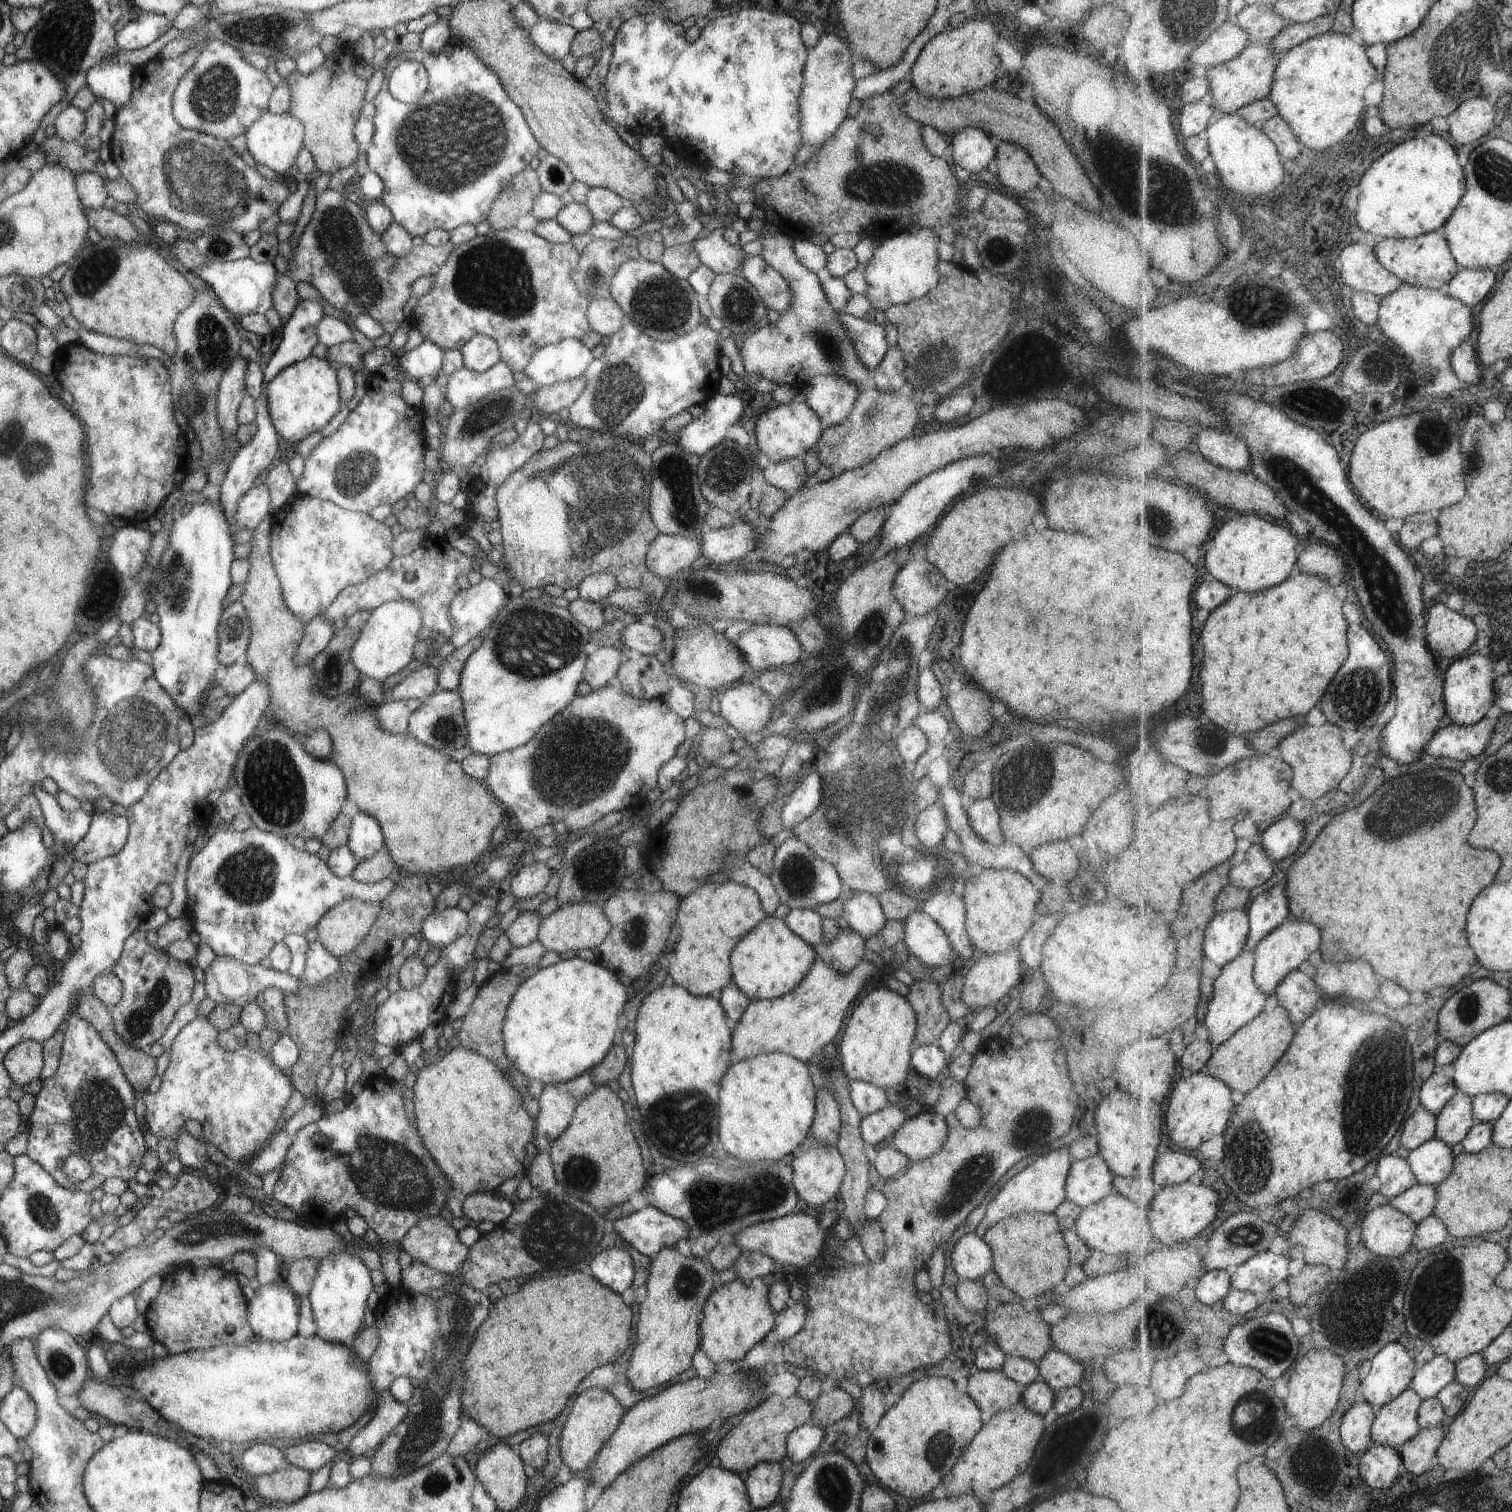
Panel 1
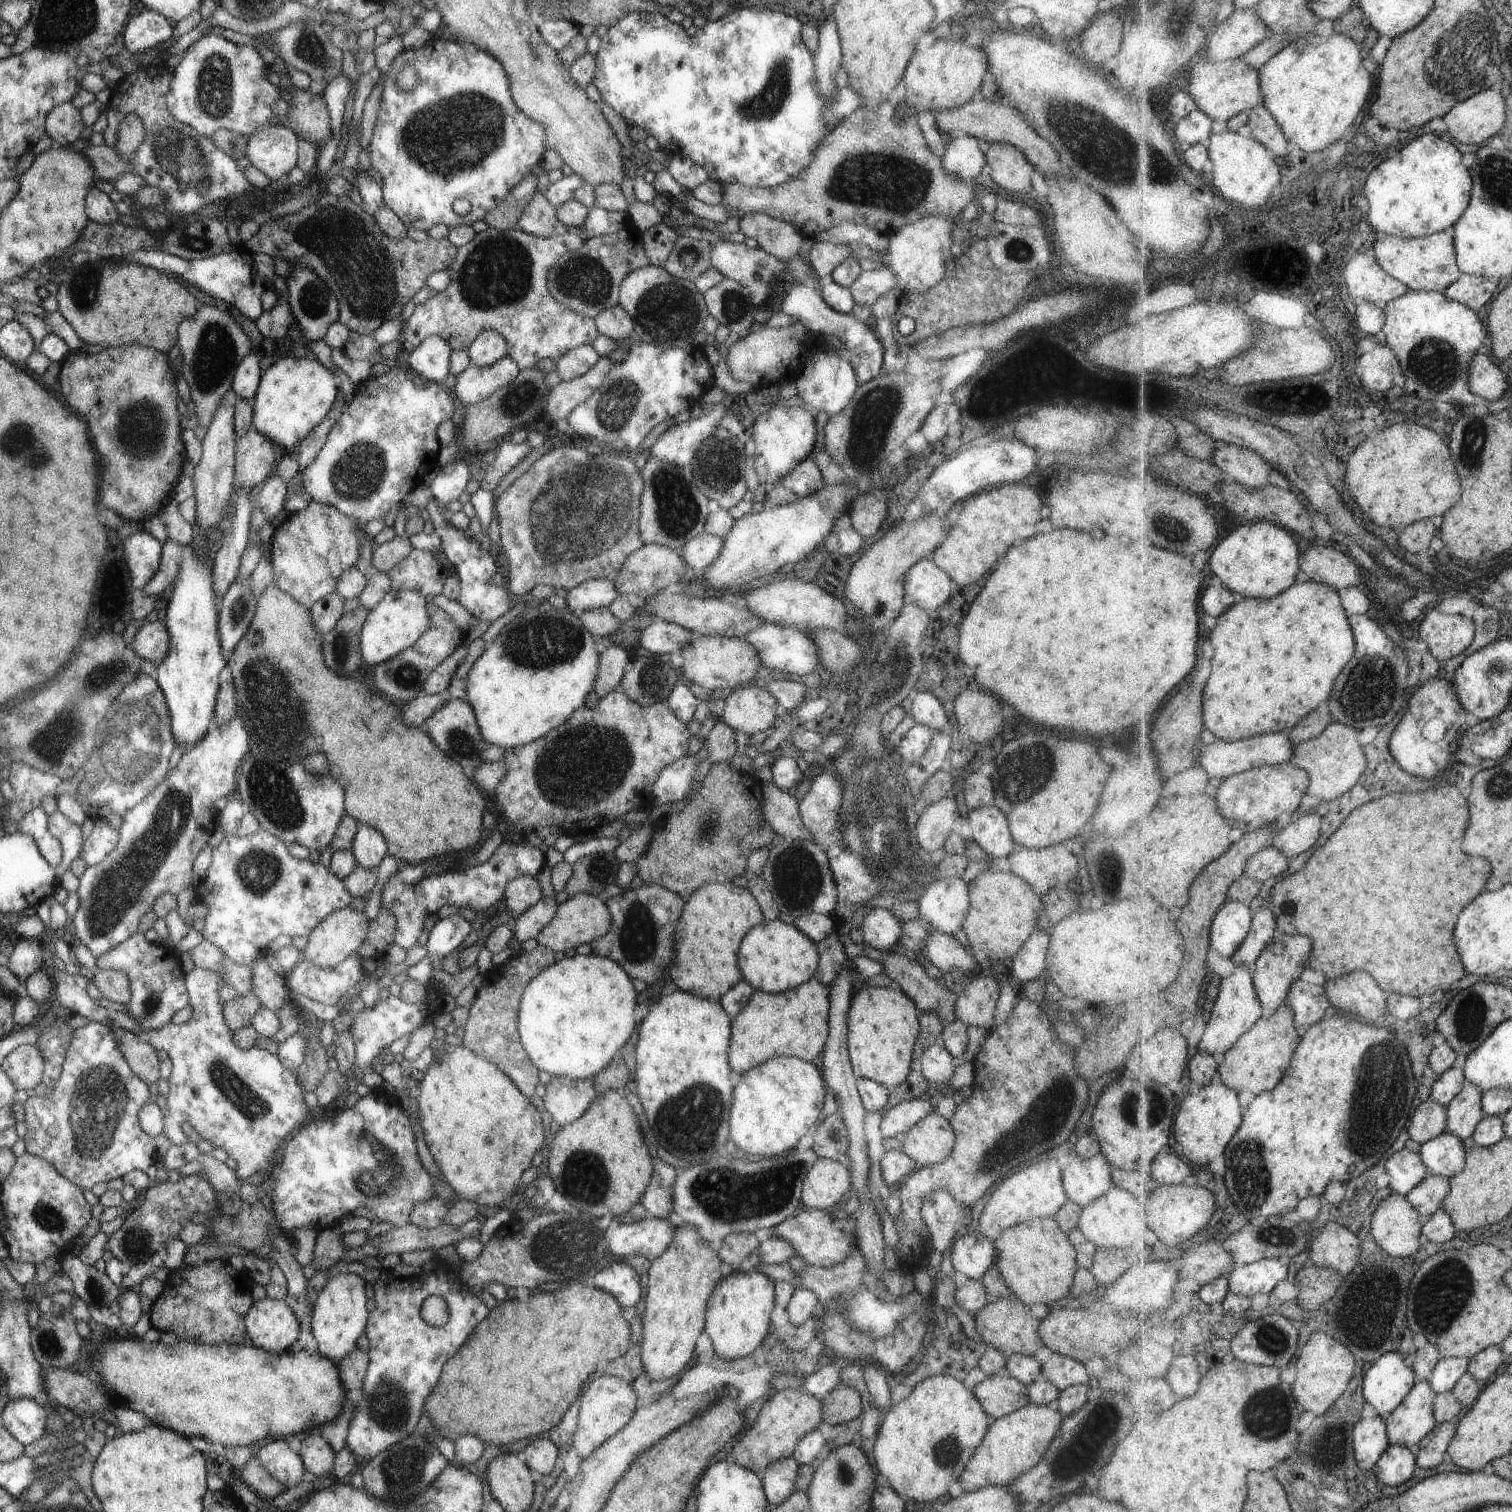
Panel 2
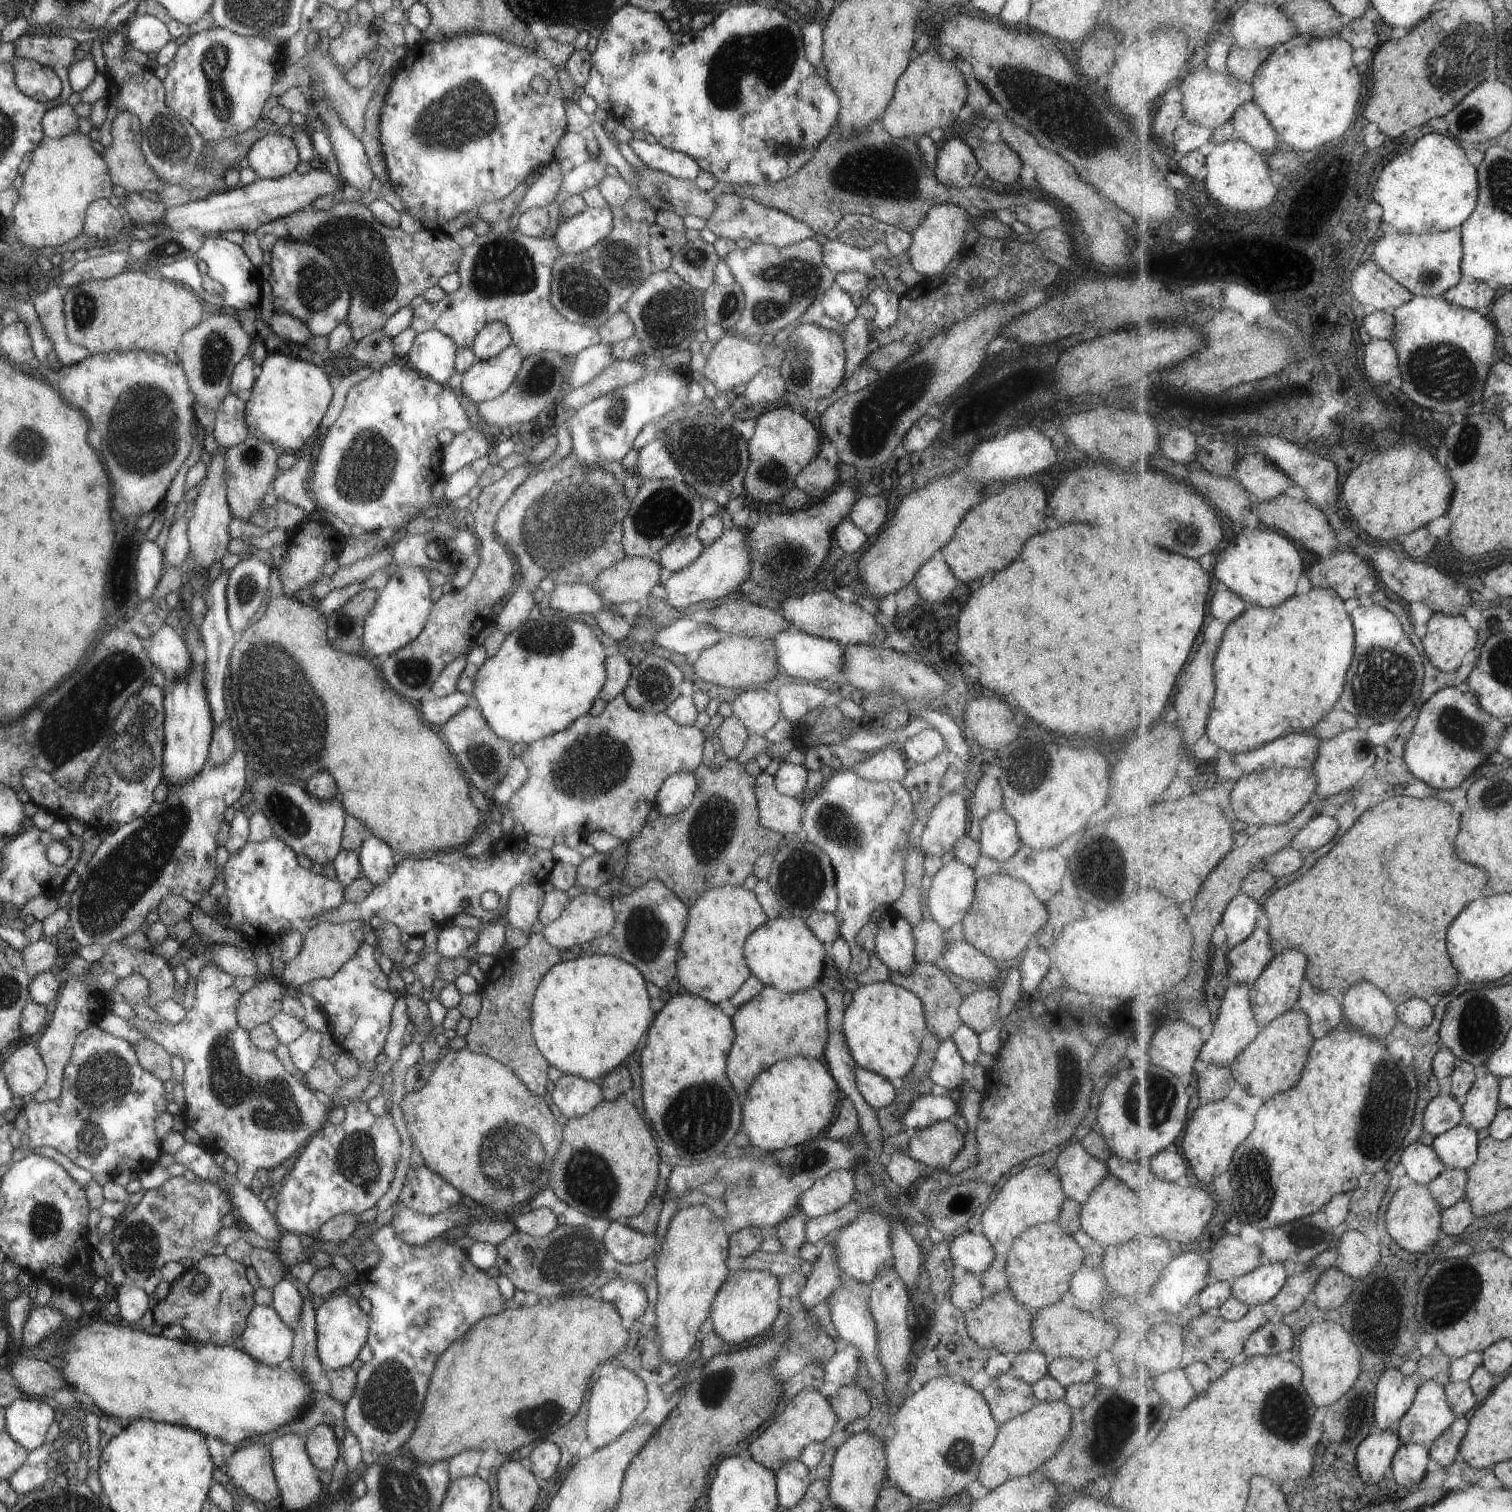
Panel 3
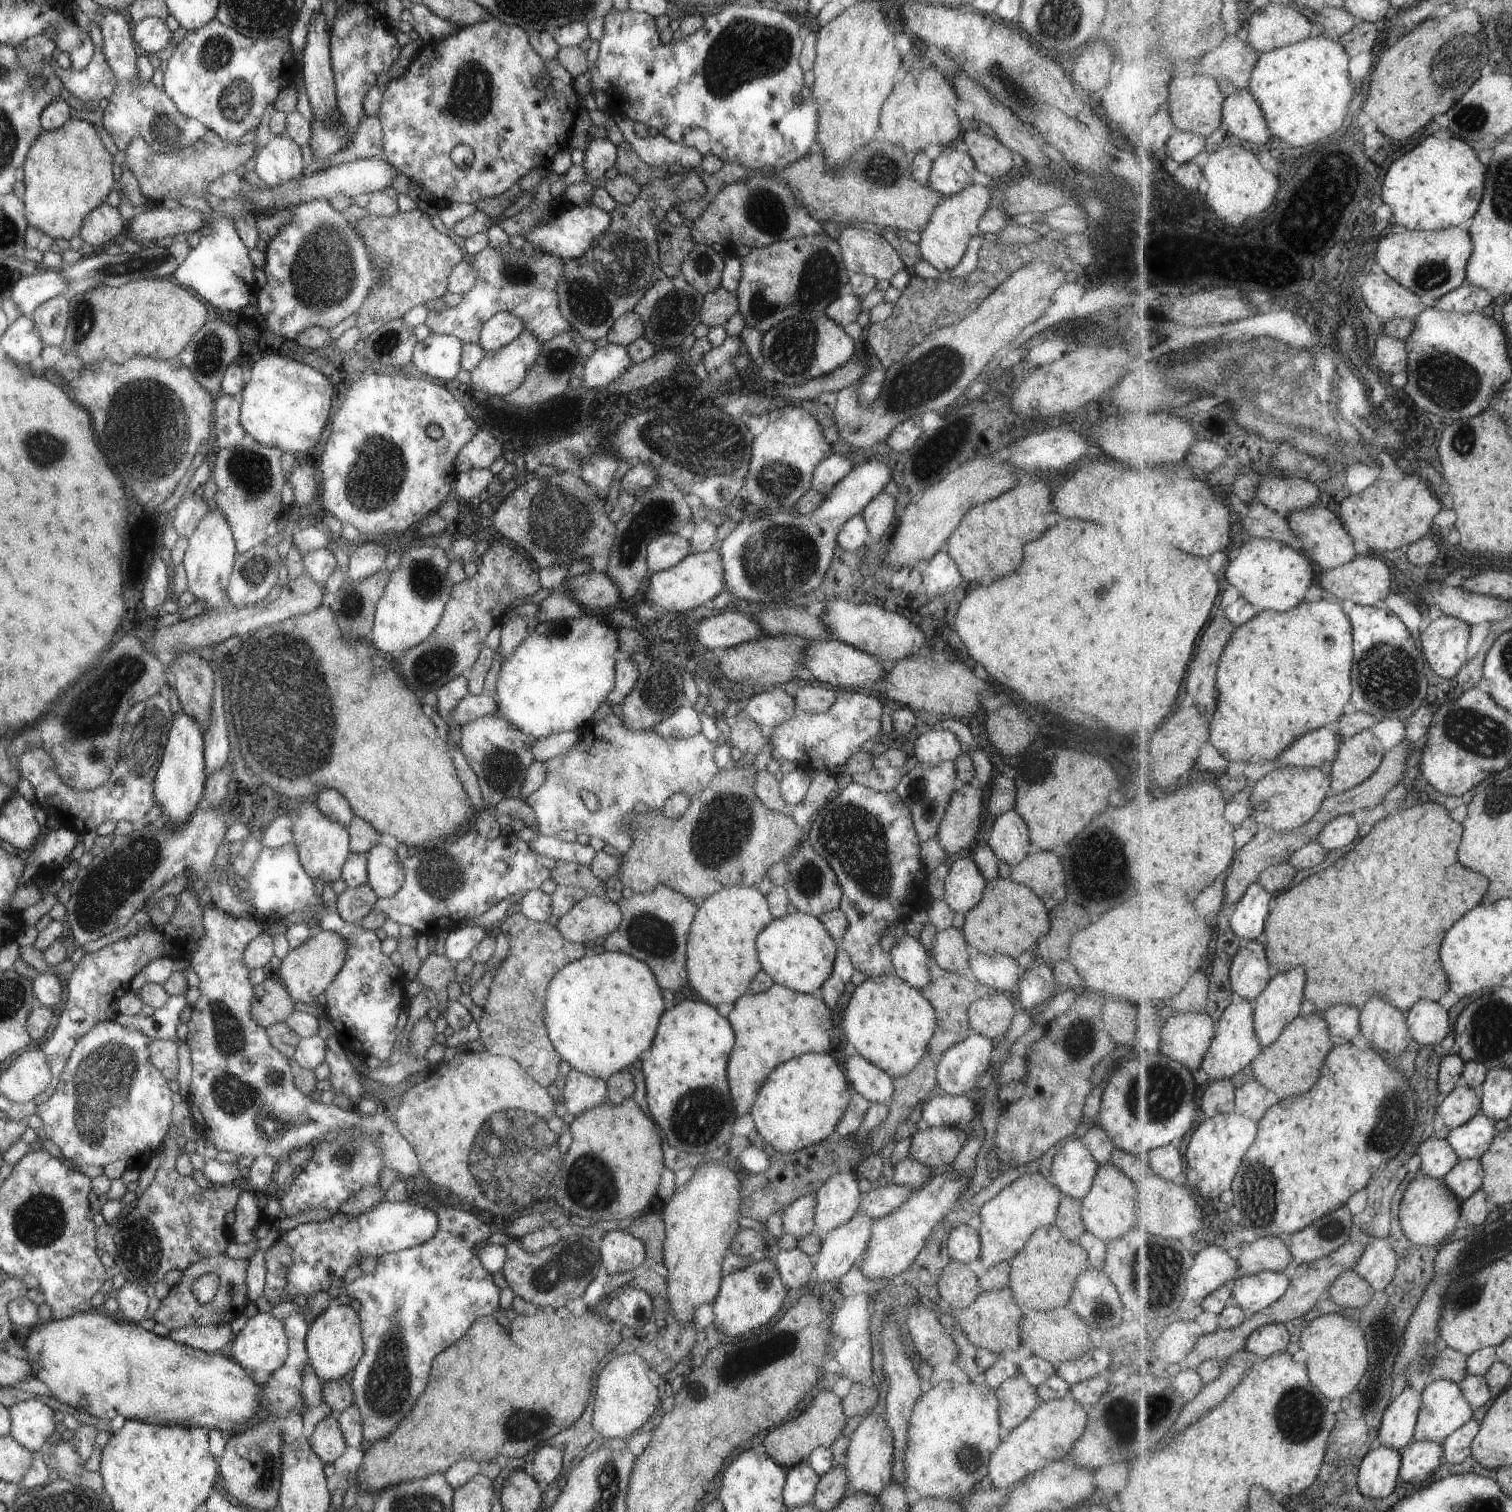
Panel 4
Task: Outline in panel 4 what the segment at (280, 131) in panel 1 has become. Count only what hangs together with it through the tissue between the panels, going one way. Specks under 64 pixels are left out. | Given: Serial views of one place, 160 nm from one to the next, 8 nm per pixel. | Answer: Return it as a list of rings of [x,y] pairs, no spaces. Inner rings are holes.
[[[275,135],[255,154],[253,172],[261,185],[272,187],[301,176],[305,163],[299,145],[289,137]]]

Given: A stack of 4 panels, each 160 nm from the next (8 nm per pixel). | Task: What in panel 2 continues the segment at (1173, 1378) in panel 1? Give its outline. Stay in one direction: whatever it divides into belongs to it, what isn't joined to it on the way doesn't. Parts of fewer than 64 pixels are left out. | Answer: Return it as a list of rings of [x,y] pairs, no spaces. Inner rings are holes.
[[[1177,1358],[1171,1366],[1171,1372],[1167,1374],[1167,1380],[1175,1388],[1177,1396],[1193,1396],[1200,1389],[1203,1374],[1200,1371],[1200,1364],[1196,1358]]]

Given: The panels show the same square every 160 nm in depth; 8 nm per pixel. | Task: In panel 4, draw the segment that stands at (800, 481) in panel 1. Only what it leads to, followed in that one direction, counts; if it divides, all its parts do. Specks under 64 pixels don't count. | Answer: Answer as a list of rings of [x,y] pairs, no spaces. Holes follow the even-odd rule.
[[[830,454],[818,462],[810,476],[810,488],[825,496],[839,482],[853,464],[841,454]]]

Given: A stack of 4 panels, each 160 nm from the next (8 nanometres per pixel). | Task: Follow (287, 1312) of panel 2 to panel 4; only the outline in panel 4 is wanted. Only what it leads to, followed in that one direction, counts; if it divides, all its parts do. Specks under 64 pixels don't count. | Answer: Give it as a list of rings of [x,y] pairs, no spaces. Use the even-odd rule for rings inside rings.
[[[259,1311],[247,1319],[225,1350],[229,1357],[247,1372],[263,1370],[267,1374],[271,1374],[285,1360],[287,1351],[283,1323],[271,1317],[269,1313]]]

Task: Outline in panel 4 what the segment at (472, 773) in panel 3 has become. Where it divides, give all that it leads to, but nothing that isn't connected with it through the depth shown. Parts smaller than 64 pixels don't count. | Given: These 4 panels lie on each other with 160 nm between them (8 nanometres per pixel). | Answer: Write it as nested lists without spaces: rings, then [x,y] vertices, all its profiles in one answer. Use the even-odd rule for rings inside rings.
[[[495,715],[479,717],[463,723],[458,726],[458,731],[460,732],[459,748],[477,777],[483,805],[494,805],[508,798],[517,799],[523,782],[522,772],[535,761],[530,751],[535,739]]]

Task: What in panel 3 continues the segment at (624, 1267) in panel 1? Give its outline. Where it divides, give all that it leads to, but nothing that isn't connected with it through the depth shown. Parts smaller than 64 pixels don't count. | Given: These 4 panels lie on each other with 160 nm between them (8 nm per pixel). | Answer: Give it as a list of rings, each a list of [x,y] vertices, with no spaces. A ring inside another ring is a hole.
[[[609,1278],[598,1292],[599,1298],[611,1303],[621,1319],[629,1317],[635,1320],[647,1308],[646,1294],[636,1282]]]

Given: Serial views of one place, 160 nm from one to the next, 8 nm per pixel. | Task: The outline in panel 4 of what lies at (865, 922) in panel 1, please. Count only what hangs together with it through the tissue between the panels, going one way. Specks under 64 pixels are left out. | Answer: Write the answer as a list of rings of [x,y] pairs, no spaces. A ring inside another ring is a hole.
[[[903,934],[897,939],[898,942],[888,950],[892,974],[919,991],[930,981],[927,968],[929,954],[919,941],[909,935]]]

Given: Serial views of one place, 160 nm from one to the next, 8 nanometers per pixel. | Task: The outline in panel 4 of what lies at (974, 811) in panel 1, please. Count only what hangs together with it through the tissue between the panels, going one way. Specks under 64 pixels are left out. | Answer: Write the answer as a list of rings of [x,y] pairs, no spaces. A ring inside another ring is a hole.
[[[1013,809],[998,814],[994,818],[987,836],[989,837],[986,839],[985,844],[992,850],[996,860],[999,863],[1005,862],[1010,867],[1021,862],[1027,856],[1027,853],[1031,851],[1027,825]]]

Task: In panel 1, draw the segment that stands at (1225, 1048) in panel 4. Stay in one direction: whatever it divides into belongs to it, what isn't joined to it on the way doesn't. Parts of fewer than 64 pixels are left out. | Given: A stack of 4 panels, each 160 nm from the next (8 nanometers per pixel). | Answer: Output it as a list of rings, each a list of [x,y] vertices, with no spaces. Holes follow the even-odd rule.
[[[1243,951],[1234,961],[1221,968],[1221,974],[1214,981],[1213,998],[1211,999],[1204,1024],[1209,1032],[1212,1050],[1233,1038],[1246,1024],[1255,1020],[1265,1010],[1266,995],[1255,980],[1256,958],[1254,951]]]

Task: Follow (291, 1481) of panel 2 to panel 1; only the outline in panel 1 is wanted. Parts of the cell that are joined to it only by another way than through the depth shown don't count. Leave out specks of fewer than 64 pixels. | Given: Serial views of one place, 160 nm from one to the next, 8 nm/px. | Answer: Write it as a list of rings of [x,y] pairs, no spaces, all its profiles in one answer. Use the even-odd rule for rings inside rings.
[[[268,1442],[254,1443],[253,1446],[245,1449],[235,1462],[237,1469],[245,1477],[270,1475],[288,1466],[283,1451],[269,1445]]]

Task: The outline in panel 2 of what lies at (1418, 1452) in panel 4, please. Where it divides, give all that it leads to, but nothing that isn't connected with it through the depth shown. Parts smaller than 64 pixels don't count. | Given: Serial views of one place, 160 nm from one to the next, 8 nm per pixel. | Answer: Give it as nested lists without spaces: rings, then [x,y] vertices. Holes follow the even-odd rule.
[[[1391,1445],[1376,1464],[1373,1472],[1381,1482],[1391,1486],[1401,1486],[1415,1476],[1419,1467],[1418,1456],[1414,1448],[1403,1445]]]

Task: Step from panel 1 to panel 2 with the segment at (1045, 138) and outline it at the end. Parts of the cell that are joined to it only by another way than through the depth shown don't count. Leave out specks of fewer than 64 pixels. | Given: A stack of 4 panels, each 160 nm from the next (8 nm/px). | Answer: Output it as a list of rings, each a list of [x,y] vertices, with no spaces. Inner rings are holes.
[[[998,96],[993,99],[969,100],[961,106],[940,111],[929,111],[934,116],[936,127],[942,133],[952,135],[971,135],[976,139],[981,138],[988,143],[1007,143],[1014,146],[1026,158],[1026,161],[1039,172],[1041,176],[1061,174],[1059,160],[1051,144],[1047,144],[1043,138],[1039,138],[1029,124],[1021,118],[1016,108],[1007,104]]]

